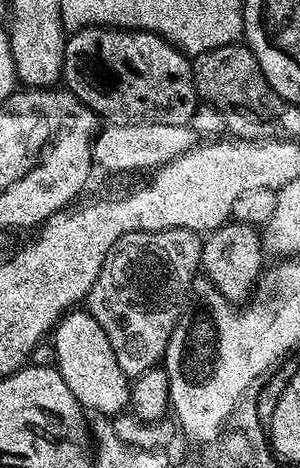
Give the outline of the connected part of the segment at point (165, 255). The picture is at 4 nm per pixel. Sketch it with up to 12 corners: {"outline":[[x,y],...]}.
{"outline":[[200,233],[125,234],[85,308],[128,378],[162,361]]}

